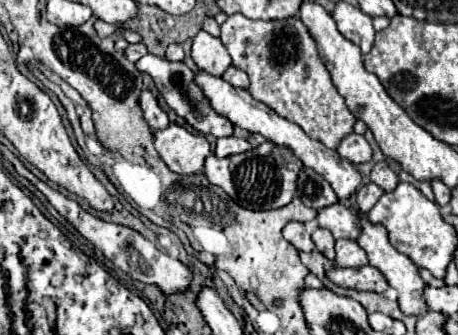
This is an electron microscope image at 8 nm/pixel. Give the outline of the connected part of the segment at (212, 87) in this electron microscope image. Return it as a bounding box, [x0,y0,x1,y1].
[195,72,361,200]

